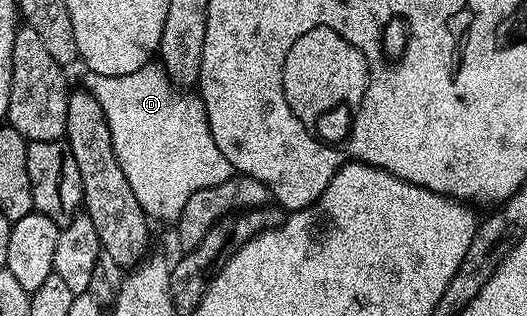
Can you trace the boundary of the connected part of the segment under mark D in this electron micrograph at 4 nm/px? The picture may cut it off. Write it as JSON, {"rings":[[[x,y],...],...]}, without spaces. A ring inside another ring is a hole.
{"rings":[[[148,64],[129,76],[88,73],[86,77],[86,90],[105,112],[117,164],[121,164],[121,172],[125,172],[125,180],[129,180],[129,188],[148,219],[173,224],[193,192],[213,188],[232,177],[229,160],[221,156],[221,148],[213,140],[198,93],[176,89],[162,65]]]}

